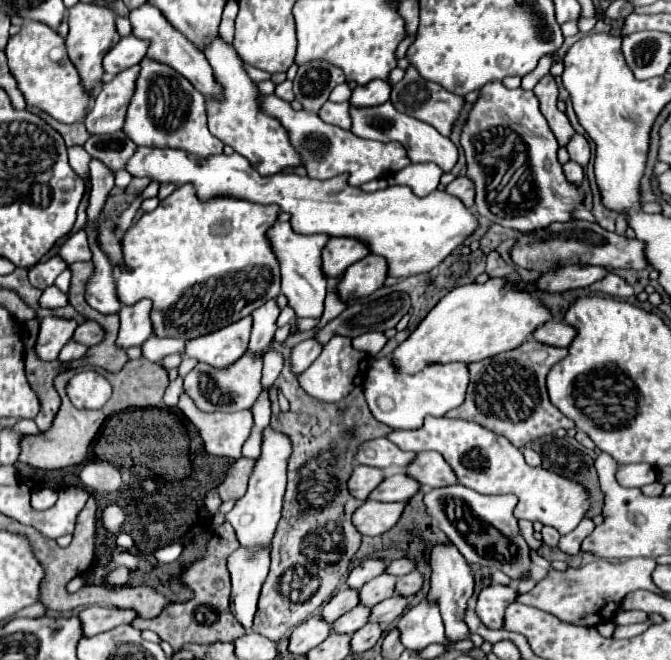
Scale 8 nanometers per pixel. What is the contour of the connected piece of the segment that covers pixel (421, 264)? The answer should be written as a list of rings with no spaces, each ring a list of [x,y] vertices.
[[[137,148],[133,158],[125,164],[125,170],[131,176],[157,180],[159,184],[171,182],[175,186],[183,186],[187,182],[195,184],[195,190],[199,198],[213,198],[213,196],[237,196],[249,202],[257,204],[279,204],[283,212],[291,214],[291,226],[293,230],[301,234],[315,234],[323,232],[329,236],[347,236],[357,238],[369,244],[373,254],[381,254],[389,262],[389,276],[415,276],[421,272],[433,270],[439,262],[443,262],[459,244],[465,242],[467,236],[471,236],[479,222],[471,208],[467,208],[457,196],[445,192],[445,190],[433,190],[429,196],[419,198],[413,194],[409,186],[389,186],[385,190],[377,192],[363,192],[359,188],[353,188],[345,184],[345,176],[337,176],[333,180],[313,180],[309,176],[297,176],[297,174],[275,174],[275,176],[259,176],[257,170],[241,156],[241,154],[219,154],[213,158],[207,158],[203,162],[191,160],[181,150],[157,150],[157,148]]]

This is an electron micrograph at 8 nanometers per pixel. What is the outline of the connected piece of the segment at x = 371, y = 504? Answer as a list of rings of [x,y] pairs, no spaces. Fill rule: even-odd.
[[[367,500],[363,502],[361,508],[355,510],[353,524],[363,536],[381,536],[399,522],[403,508],[405,508],[405,502],[385,504],[377,500]]]

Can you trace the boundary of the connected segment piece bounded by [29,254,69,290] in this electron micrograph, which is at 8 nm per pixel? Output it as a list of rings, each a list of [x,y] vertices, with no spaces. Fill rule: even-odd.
[[[53,254],[53,256],[41,260],[39,264],[35,264],[35,266],[29,270],[29,282],[31,282],[35,288],[45,290],[45,288],[49,288],[49,286],[55,282],[55,278],[57,278],[63,270],[67,270],[67,268],[69,268],[67,262],[65,262],[59,254]]]

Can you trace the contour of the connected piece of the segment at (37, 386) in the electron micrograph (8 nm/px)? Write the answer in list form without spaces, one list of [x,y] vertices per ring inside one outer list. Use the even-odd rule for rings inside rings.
[[[27,350],[25,354],[25,372],[29,378],[29,384],[33,384],[33,390],[37,390],[37,396],[41,398],[41,414],[37,414],[35,424],[41,432],[49,430],[55,414],[61,406],[61,402],[57,402],[57,390],[53,386],[53,378],[55,378],[62,367],[58,360],[45,362],[39,360],[35,350]]]

